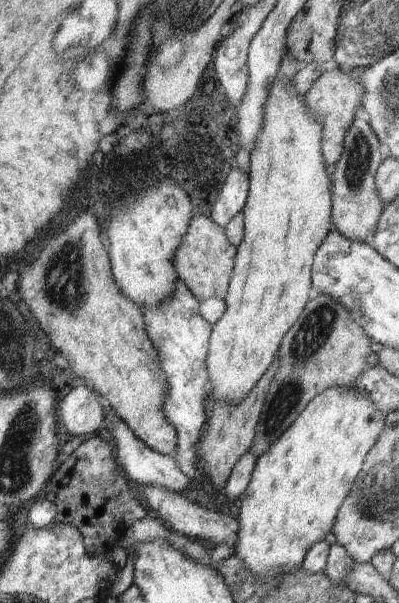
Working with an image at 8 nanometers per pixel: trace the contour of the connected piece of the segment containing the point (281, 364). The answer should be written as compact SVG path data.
M312 294L299 317L283 334L277 353L278 368L268 385L249 449L255 459L287 429L312 397L331 386L353 388L354 381L366 366L369 353L370 339L352 320L350 313L327 294Z

